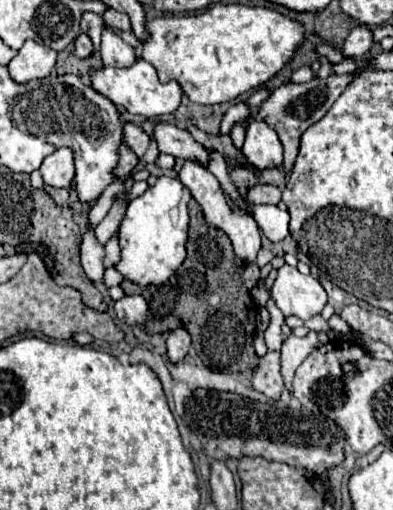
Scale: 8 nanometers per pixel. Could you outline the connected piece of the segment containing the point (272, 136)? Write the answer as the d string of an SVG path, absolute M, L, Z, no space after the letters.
M249 118L245 144L241 148L245 158L255 168L273 168L283 164L283 146L277 132L265 122L257 118Z

